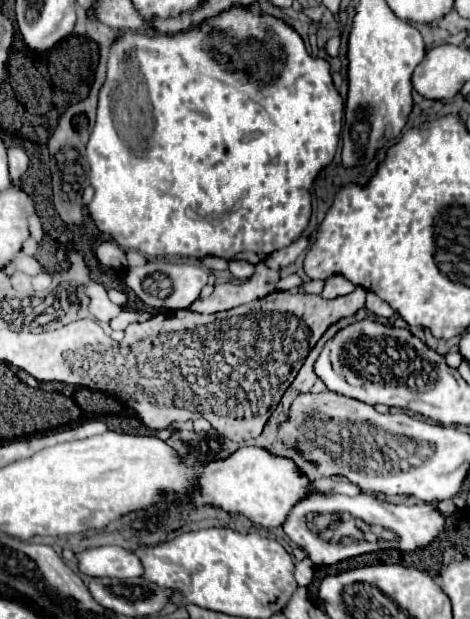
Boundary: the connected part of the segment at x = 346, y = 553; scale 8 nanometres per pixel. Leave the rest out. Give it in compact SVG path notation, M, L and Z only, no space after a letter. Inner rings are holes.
M311 494L299 504L293 506L293 510L287 516L287 530L283 524L283 532L307 552L309 560L317 566L331 566L341 560L367 554L367 552L377 552L377 550L403 550L403 552L415 552L421 548L431 546L445 530L445 516L439 512L435 504L417 504L417 506L405 506L405 504L389 504L383 502L371 494L361 494L361 496L341 496L341 494Z

